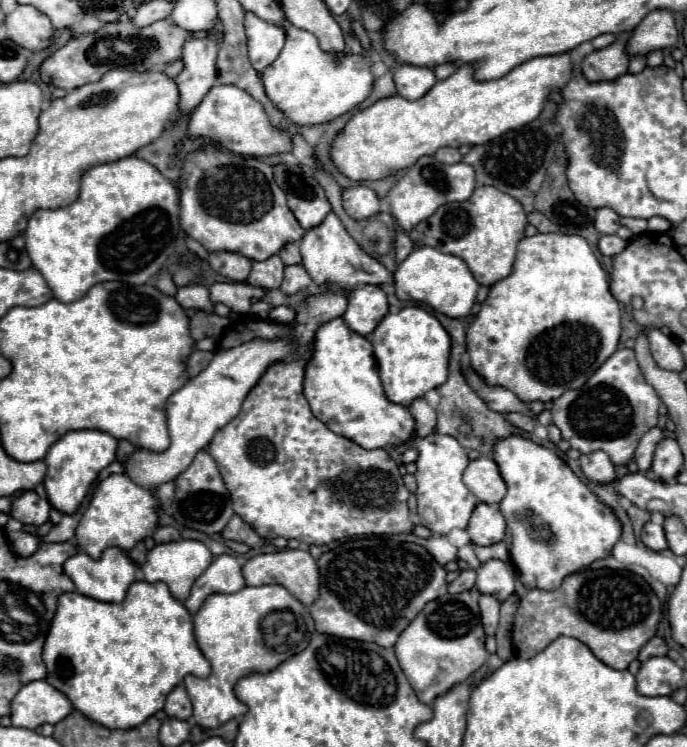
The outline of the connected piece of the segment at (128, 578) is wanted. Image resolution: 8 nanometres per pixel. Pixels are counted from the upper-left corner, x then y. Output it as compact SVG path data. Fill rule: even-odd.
M110 547L102 553L102 557L96 561L92 557L88 557L86 553L78 551L76 555L72 555L66 563L64 563L64 571L66 575L70 575L70 579L74 581L76 589L82 595L94 597L98 601L108 601L108 603L118 603L122 601L122 597L126 597L126 589L136 581L136 571L138 565L126 555L126 551L122 551L120 547Z

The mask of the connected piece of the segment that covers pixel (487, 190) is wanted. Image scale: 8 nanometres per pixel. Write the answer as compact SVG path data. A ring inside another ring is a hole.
M476 187L470 199L438 207L432 217L416 225L410 239L416 247L428 245L460 257L480 285L492 287L496 281L510 275L516 259L516 245L524 237L526 225L526 213L516 199L494 187Z

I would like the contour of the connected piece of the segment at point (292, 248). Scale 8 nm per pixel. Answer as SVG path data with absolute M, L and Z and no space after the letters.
M290 243L286 245L282 251L280 251L280 257L284 261L284 265L298 265L302 261L302 255L298 251L298 245L296 243Z

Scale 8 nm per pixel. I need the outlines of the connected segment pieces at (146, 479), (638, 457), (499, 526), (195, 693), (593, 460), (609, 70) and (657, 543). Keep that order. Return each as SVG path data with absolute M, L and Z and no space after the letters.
M254 339L240 347L218 351L202 373L198 373L194 379L188 379L182 389L178 389L168 397L166 419L168 419L170 447L162 453L136 449L122 463L126 467L126 475L136 485L150 491L158 489L158 485L164 485L166 481L174 481L182 471L188 469L194 455L204 447L208 447L214 433L238 415L244 397L256 385L256 381L266 371L266 367L278 361L288 361L292 357L294 357L294 345L288 345L282 339L278 341Z
M654 427L654 429L650 429L642 439L640 439L640 443L638 443L638 447L636 447L636 451L634 451L634 463L638 465L638 469L640 471L648 471L650 469L650 463L652 463L652 453L654 453L654 449L656 449L656 445L658 445L658 441L664 437L664 431L660 429L660 427Z
M478 503L466 531L474 545L494 545L504 539L504 517L496 505Z
M260 585L260 587L244 587L236 593L214 593L210 595L200 611L194 615L194 635L198 641L200 651L212 665L212 673L206 679L188 675L184 679L188 697L194 707L194 721L204 729L214 729L230 719L242 717L246 713L246 705L234 697L234 685L238 679L242 679L246 673L264 673L276 669L282 661L290 659L292 655L306 649L310 643L310 637L314 633L314 621L310 617L310 611L306 605L302 605L296 597L292 597L282 585Z
M594 451L594 453L588 453L588 455L582 455L580 457L580 463L582 463L582 471L584 475L590 479L590 481L596 481L596 483L610 483L614 481L614 465L610 461L610 457L604 453L604 451Z
M620 35L612 45L588 53L580 67L588 81L604 81L604 79L616 79L618 75L628 71L628 59L626 53L626 37Z
M652 521L644 525L640 539L652 551L664 551L664 549L668 549L668 543L666 543L666 535L664 535L662 525L656 525Z

